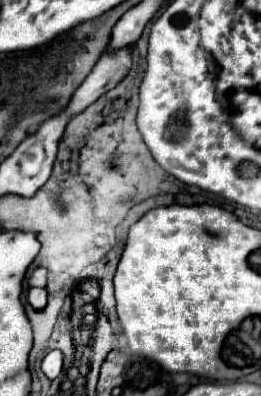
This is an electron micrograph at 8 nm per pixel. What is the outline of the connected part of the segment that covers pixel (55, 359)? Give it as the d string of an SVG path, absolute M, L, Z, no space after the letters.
M51 350L51 352L43 358L43 364L41 364L43 374L45 374L49 380L55 380L55 378L61 374L61 368L63 368L63 354L61 354L59 350Z

